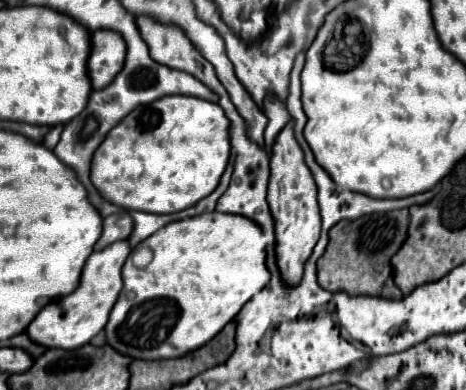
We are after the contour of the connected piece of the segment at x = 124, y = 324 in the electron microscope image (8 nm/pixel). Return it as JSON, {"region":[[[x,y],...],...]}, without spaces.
{"region":[[[205,212],[167,224],[143,244],[153,248],[153,262],[147,268],[135,268],[131,258],[125,262],[123,290],[105,326],[107,344],[131,358],[167,360],[201,348],[269,282],[269,272],[265,268],[265,238],[261,228],[243,216]]]}

